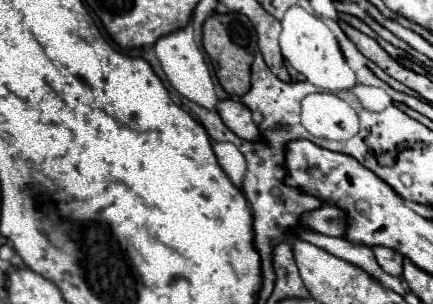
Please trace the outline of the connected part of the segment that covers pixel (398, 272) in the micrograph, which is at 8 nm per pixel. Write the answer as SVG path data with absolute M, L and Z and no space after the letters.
M374 246L372 250L374 250L374 256L384 272L388 272L392 276L402 276L402 260L404 258L398 252L384 248L384 246Z

